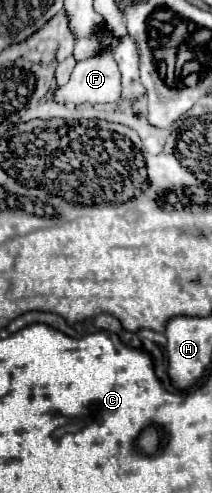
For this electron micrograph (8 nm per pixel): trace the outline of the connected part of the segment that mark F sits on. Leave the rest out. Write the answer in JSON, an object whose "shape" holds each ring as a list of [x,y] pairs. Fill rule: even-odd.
{"shape":[[[110,49],[100,55],[78,61],[74,75],[66,85],[56,87],[56,103],[116,103],[120,99],[120,71],[110,57]]]}

